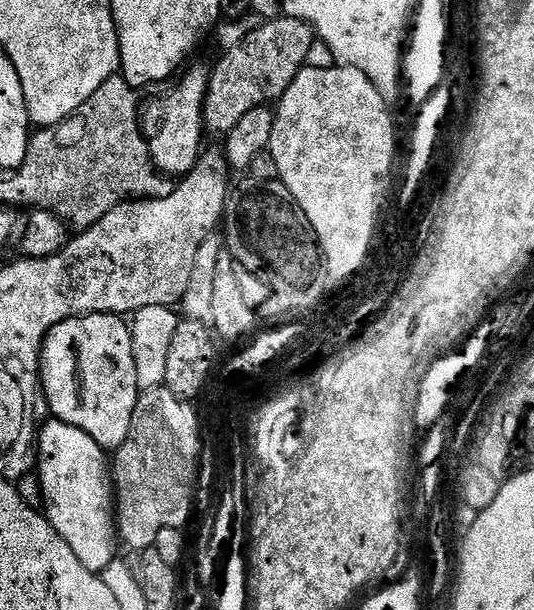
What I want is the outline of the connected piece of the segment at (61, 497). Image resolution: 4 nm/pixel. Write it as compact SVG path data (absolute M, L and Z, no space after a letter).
M48 420L38 434L38 477L44 489L46 517L74 548L74 556L97 572L117 561L118 531L110 458L82 428Z

